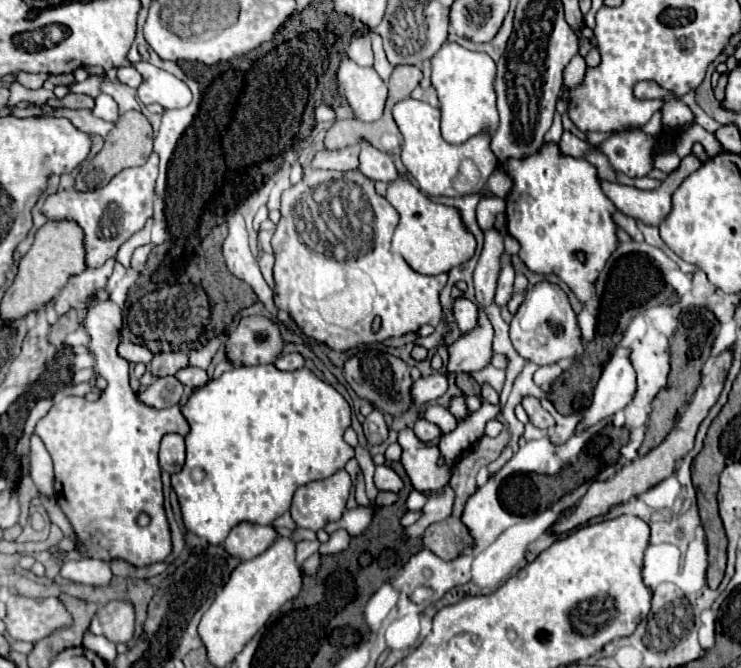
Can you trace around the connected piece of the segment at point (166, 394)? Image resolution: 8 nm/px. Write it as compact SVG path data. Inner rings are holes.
M162 377L148 389L138 391L138 399L154 409L166 409L178 405L178 401L182 399L182 383L176 377Z

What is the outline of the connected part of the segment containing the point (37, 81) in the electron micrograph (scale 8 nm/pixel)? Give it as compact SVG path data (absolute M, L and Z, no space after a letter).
M20 71L18 75L16 75L16 81L20 83L20 85L24 85L24 87L28 87L28 89L40 89L42 87L42 83L46 81L46 73L24 73L24 71Z

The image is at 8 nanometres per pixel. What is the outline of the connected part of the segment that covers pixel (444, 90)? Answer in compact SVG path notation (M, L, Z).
M444 43L432 57L432 85L438 91L442 111L442 137L448 143L464 143L476 133L494 131L498 127L496 95L494 95L496 63L486 53L468 51L456 43Z

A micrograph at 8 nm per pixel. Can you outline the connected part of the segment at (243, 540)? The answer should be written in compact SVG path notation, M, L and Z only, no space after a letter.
M240 523L236 525L224 541L224 549L230 555L240 557L242 561L258 557L278 539L278 533L272 525L256 525L256 523Z

